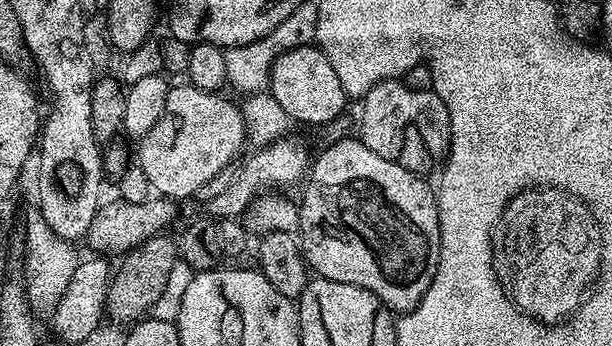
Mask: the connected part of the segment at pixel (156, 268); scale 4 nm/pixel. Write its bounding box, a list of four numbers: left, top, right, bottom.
[105,233,179,325]

